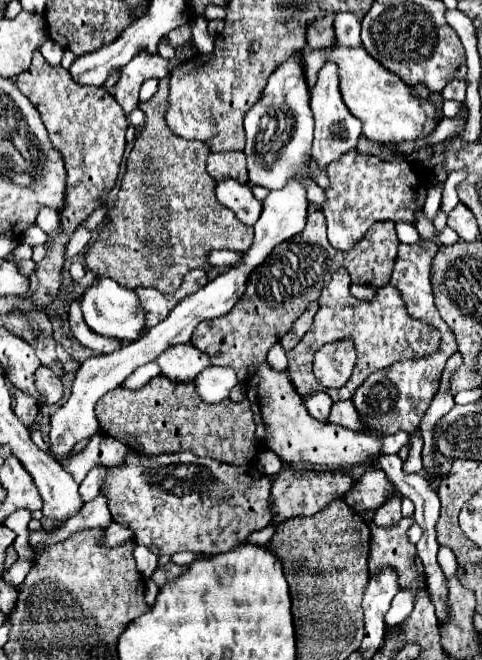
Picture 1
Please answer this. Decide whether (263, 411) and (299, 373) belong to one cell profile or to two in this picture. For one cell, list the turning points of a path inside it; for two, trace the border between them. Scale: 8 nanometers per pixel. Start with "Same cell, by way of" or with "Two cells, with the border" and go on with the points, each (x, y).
Two cells, with the border (286, 371), (288, 373), (288, 376), (290, 377), (291, 383), (294, 385), (294, 388), (296, 389), (296, 392), (303, 398)

